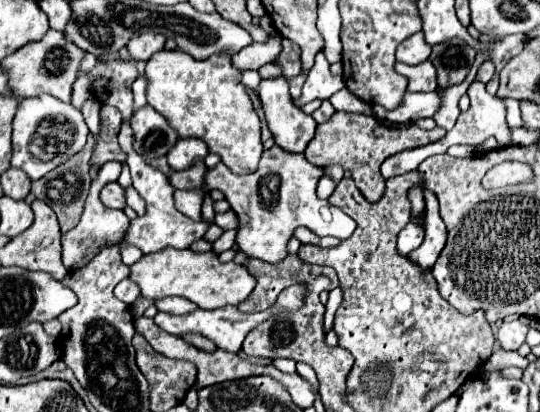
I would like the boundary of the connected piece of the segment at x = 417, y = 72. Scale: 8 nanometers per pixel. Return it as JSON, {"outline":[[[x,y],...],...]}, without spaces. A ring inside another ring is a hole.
{"outline":[[[426,60],[418,66],[408,66],[396,62],[396,72],[408,78],[408,92],[430,92],[438,90],[436,68]]]}

